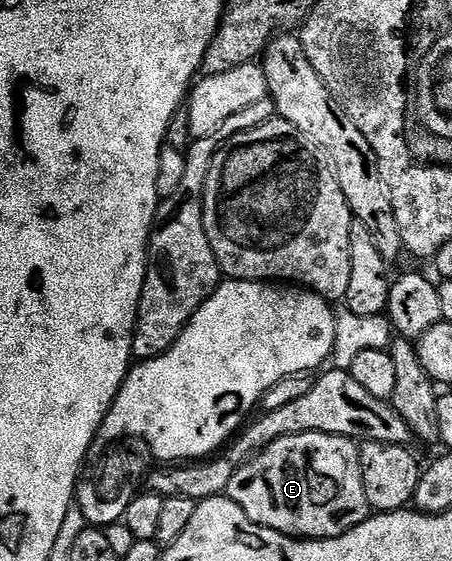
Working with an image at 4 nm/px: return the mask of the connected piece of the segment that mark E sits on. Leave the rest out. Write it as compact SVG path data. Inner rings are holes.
M298 434L285 436L257 457L246 462L229 480L226 497L231 498L253 520L253 524L285 534L288 538L318 540L336 538L361 524L369 516L359 446L352 439L336 434Z

